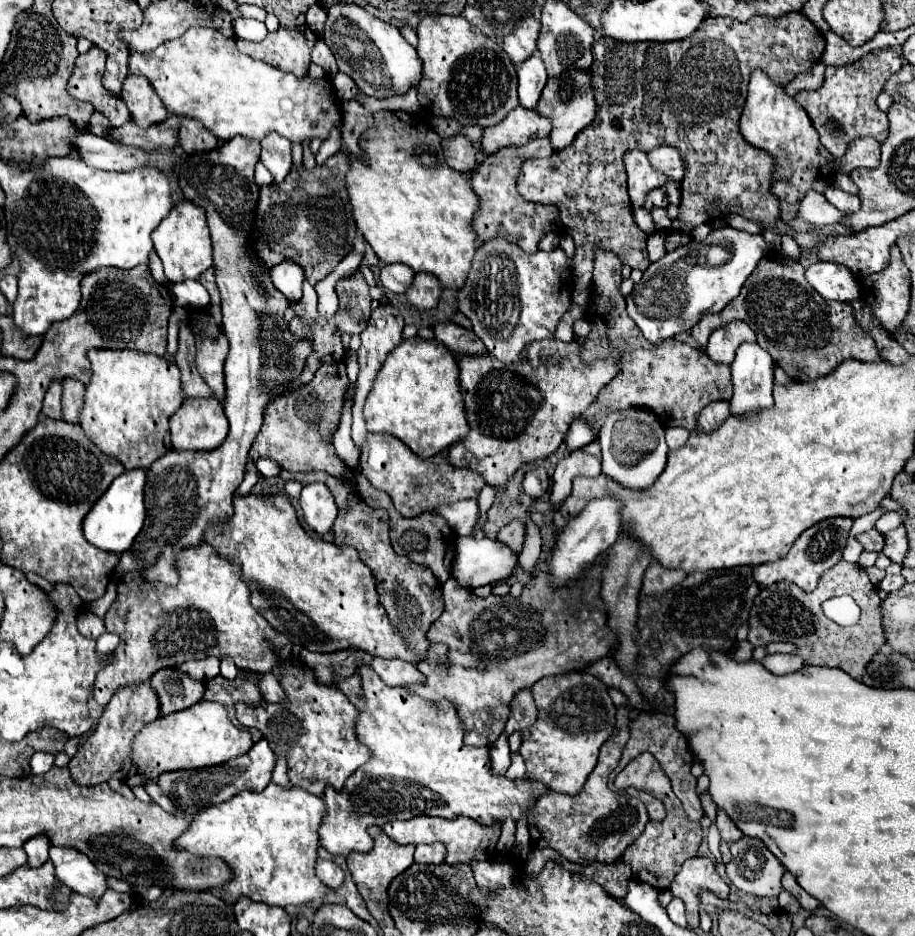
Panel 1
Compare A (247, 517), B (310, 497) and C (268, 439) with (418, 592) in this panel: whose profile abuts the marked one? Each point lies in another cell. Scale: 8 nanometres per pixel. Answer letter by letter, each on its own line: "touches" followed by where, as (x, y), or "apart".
A: touches (378, 597)
B: touches (331, 494)
C: touches (318, 470)

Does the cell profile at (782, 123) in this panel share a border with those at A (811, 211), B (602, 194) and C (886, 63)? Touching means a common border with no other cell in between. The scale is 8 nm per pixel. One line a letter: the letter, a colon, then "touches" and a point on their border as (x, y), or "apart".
A: touches (813, 190)
B: touches (749, 141)
C: touches (813, 126)

